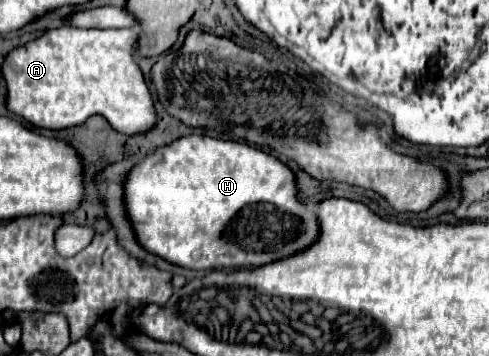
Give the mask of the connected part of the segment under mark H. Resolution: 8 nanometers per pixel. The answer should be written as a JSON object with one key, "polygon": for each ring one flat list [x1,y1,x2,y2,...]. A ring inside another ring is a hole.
{"polygon":[[211,136,179,138,173,144,157,148,157,152,153,156,147,156,141,164,135,164,135,168,125,178,125,204,127,204,127,212,135,226,135,234,139,238,141,246,173,264,179,264,179,266,191,268,191,270,213,270,213,268,231,268,231,266,241,266,241,268,243,266,253,266,253,268,265,266,269,262,277,262,277,260,289,258,301,250,307,250,317,240,317,234,319,234,317,214,299,202,295,174,287,164,283,164,281,160,277,160,271,154,265,154,263,150,259,150,253,145,231,142,231,140,217,140]]}

